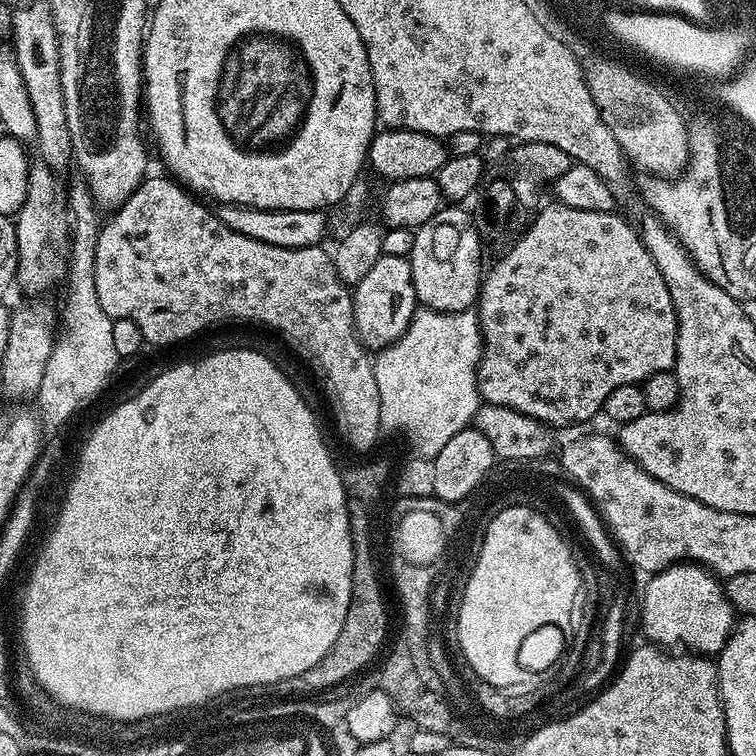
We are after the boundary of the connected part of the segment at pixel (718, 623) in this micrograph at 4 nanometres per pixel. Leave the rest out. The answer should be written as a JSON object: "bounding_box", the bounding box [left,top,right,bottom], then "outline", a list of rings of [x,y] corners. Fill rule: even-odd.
{"bounding_box":[642,562,736,656],"outline":[[[677,562],[655,573],[644,592],[642,600],[642,626],[651,643],[664,648],[674,645],[686,646],[687,651],[697,655],[714,656],[724,648],[729,634],[735,628],[736,611],[726,596],[721,581],[703,565]]]}

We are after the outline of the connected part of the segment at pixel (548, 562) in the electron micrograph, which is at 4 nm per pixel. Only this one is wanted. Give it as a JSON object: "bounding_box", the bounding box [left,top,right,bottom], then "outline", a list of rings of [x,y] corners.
{"bounding_box":[454,507,577,684],"outline":[[[512,507],[504,509],[503,513],[504,516],[496,520],[481,542],[476,564],[465,582],[460,607],[456,609],[454,629],[461,642],[459,650],[473,660],[473,665],[481,671],[486,681],[492,682],[492,676],[502,676],[508,684],[510,678],[520,672],[516,665],[520,640],[524,640],[524,636],[528,636],[536,624],[548,624],[548,620],[552,620],[552,624],[568,623],[568,604],[572,604],[577,583],[564,545],[556,540],[555,533],[549,532],[539,521],[539,516],[532,515],[531,510],[514,510]]]}

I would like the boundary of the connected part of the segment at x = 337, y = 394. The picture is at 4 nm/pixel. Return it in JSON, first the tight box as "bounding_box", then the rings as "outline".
{"bounding_box":[94,175,382,452],"outline":[[[149,175],[126,198],[126,202],[111,213],[112,221],[105,223],[98,234],[96,253],[94,254],[94,286],[98,294],[98,306],[106,310],[106,314],[113,320],[118,318],[130,318],[130,322],[136,323],[138,330],[142,330],[145,341],[151,344],[176,344],[179,340],[188,340],[195,332],[203,333],[209,326],[219,325],[220,320],[253,320],[256,324],[265,324],[273,333],[281,332],[288,339],[288,344],[312,367],[314,375],[320,379],[320,388],[328,399],[328,408],[332,411],[332,420],[340,431],[340,436],[356,452],[368,452],[382,437],[380,418],[382,406],[378,398],[378,382],[374,382],[374,363],[369,349],[361,344],[356,336],[354,327],[354,306],[352,305],[352,292],[349,285],[342,283],[334,270],[329,249],[324,246],[306,246],[305,248],[287,248],[286,246],[270,246],[266,242],[258,242],[254,238],[246,238],[246,234],[234,234],[230,226],[226,226],[216,217],[215,211],[207,203],[199,204],[197,197],[191,191],[185,190],[175,179],[167,175]]]}

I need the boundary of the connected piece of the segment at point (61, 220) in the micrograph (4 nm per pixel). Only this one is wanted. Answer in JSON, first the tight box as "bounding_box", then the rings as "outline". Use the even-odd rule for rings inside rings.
{"bounding_box":[14,162,70,292],"outline":[[[43,162],[33,163],[28,169],[28,185],[26,186],[26,202],[20,208],[19,212],[16,213],[14,217],[14,223],[16,225],[16,278],[15,283],[17,285],[21,284],[28,292],[44,292],[47,288],[52,287],[54,284],[58,283],[60,279],[65,279],[66,273],[70,268],[70,260],[66,253],[70,248],[70,211],[68,206],[68,196],[66,195],[66,188],[64,190],[63,186],[60,185],[60,180],[55,171],[49,168],[47,164]]]}

